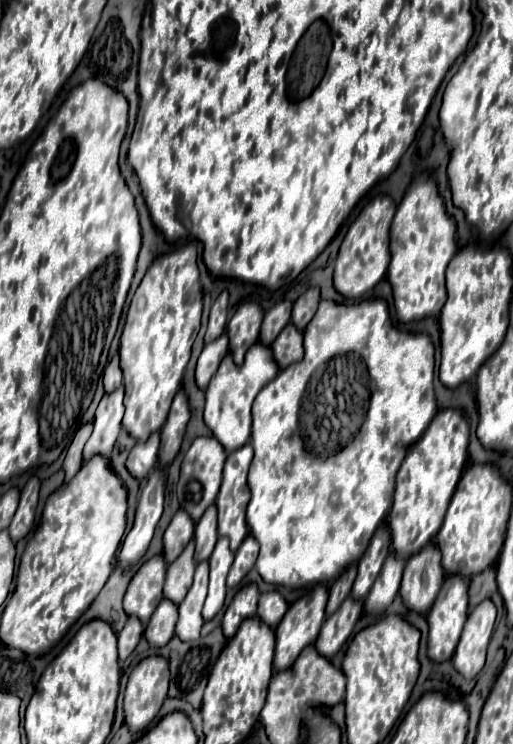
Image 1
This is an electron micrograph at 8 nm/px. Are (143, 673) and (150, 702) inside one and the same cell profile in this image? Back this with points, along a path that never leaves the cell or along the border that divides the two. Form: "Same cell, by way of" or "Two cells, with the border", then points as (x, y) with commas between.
Same cell, by way of (147, 687)

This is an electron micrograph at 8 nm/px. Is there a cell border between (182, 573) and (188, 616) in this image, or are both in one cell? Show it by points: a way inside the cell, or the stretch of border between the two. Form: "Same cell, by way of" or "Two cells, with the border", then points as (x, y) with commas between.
Two cells, with the border (178, 606), (179, 603), (183, 602), (185, 595), (187, 595), (187, 591), (189, 591), (191, 585), (193, 584), (196, 562)

